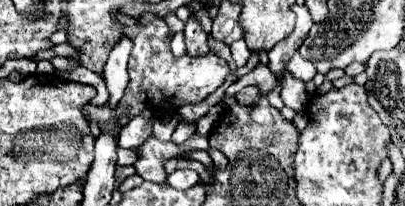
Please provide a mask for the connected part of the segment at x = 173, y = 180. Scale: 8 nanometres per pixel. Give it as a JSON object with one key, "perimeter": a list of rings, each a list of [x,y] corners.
{"perimeter":[[[175,170],[167,182],[179,190],[187,190],[199,182],[199,174],[193,170]]]}

